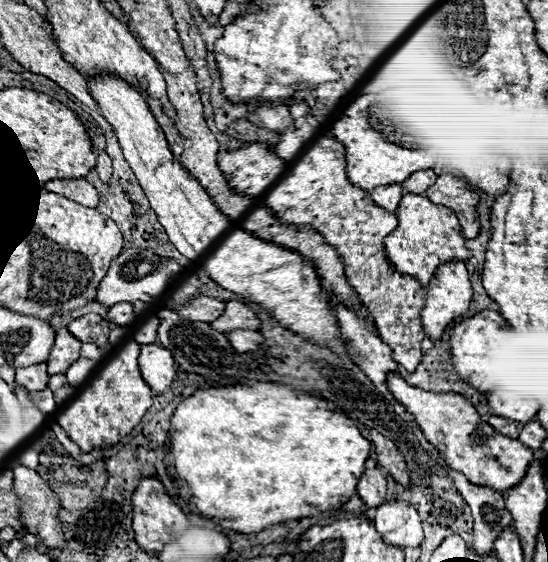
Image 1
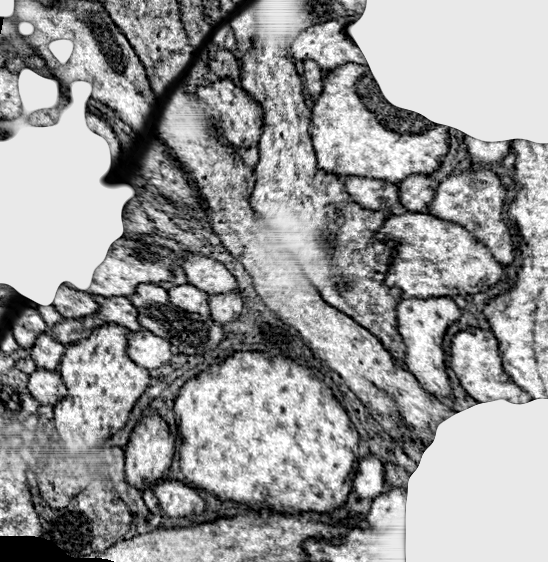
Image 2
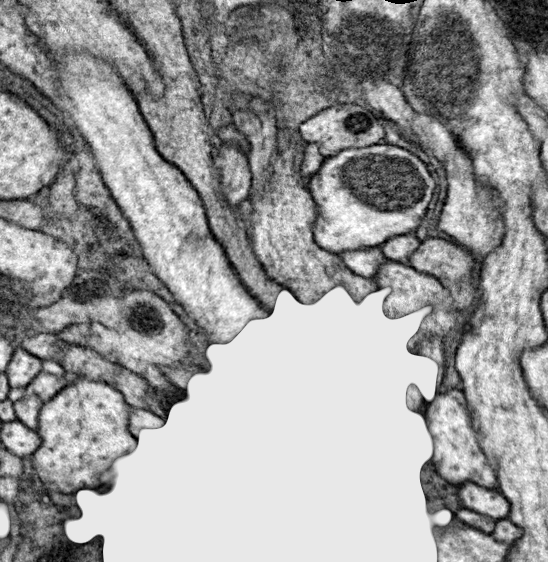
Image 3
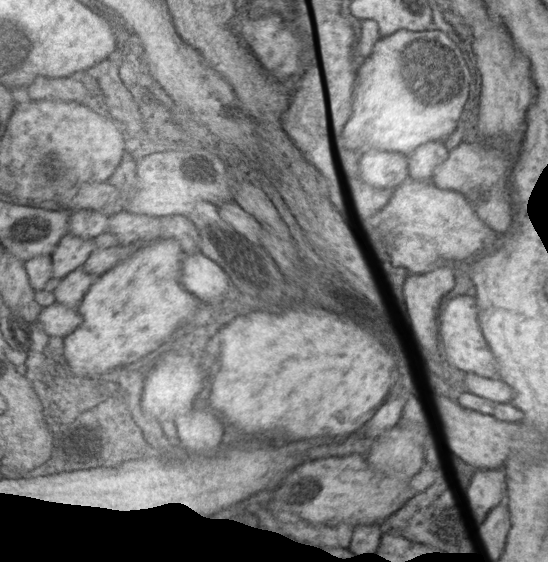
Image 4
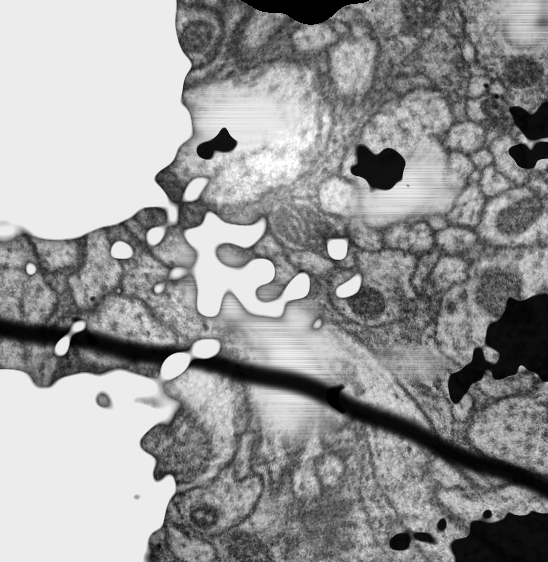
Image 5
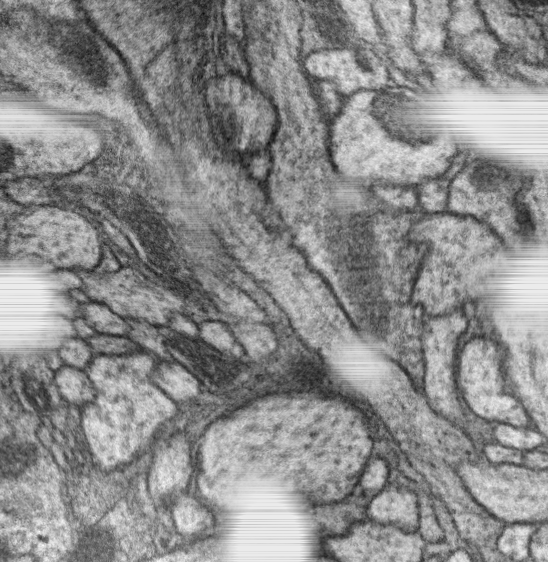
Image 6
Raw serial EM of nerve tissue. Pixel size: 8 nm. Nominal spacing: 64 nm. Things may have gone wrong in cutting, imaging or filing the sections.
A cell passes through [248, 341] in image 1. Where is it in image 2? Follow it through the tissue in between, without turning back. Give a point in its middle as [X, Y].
[227, 306]

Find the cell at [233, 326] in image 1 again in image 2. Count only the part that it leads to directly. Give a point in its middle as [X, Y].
[207, 274]

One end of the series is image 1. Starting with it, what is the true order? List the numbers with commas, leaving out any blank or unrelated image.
1, 3, 5, 4, 2, 6

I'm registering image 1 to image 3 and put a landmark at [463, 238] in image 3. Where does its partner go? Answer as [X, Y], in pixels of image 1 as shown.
[473, 173]

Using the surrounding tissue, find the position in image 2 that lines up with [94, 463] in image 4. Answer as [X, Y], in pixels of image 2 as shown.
[87, 550]

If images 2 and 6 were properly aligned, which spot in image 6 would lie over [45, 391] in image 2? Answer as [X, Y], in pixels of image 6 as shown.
[71, 391]

